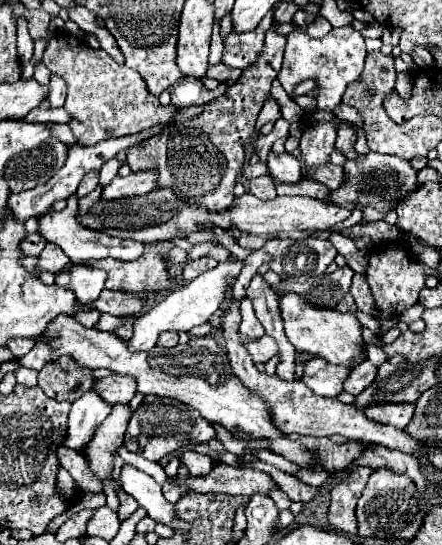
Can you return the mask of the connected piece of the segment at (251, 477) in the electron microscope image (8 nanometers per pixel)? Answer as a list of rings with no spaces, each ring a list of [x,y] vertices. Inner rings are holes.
[[[217,463],[213,471],[205,477],[187,477],[187,481],[171,483],[169,479],[163,485],[165,499],[169,503],[177,503],[179,497],[185,495],[185,491],[199,491],[199,493],[227,493],[227,495],[269,495],[271,489],[279,489],[275,479],[265,473],[251,467],[233,467],[225,463]]]

